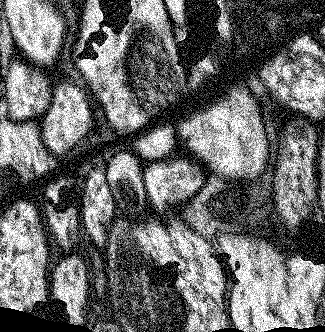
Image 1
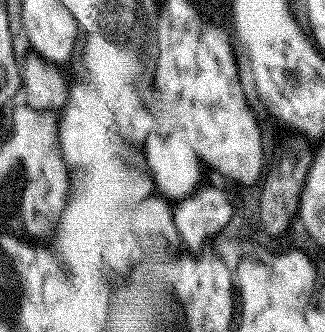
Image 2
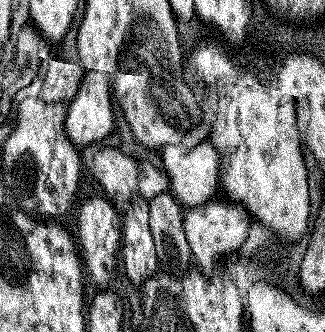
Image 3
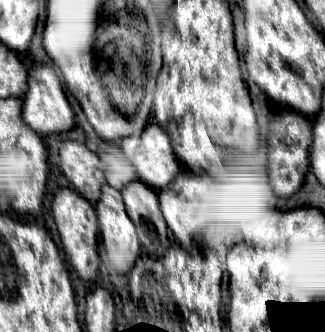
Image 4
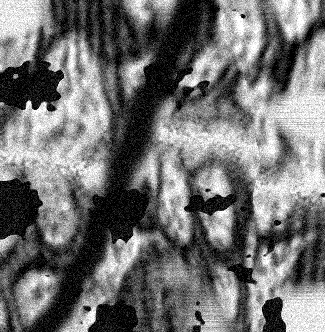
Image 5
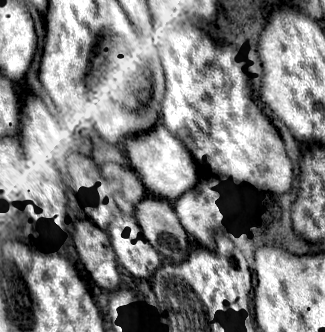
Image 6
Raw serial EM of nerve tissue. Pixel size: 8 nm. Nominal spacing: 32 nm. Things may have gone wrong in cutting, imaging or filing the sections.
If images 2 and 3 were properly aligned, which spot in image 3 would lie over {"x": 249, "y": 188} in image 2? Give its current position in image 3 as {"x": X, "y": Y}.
{"x": 292, "y": 246}

